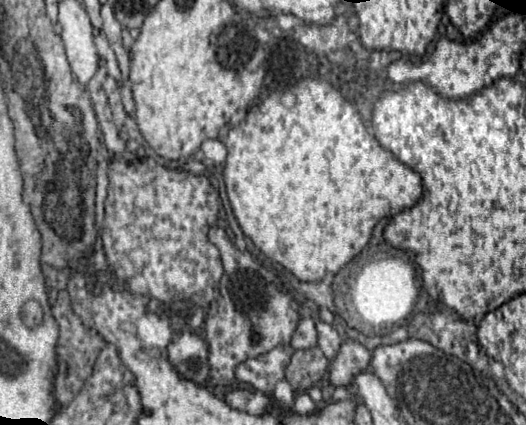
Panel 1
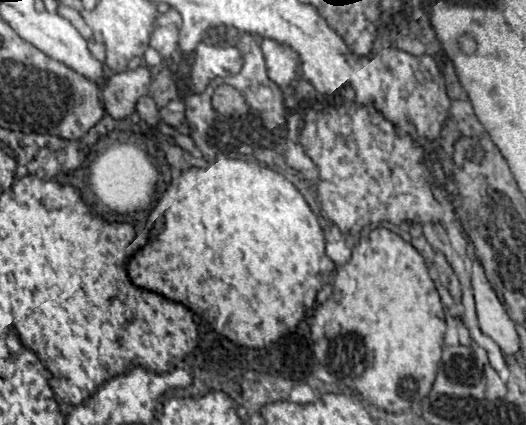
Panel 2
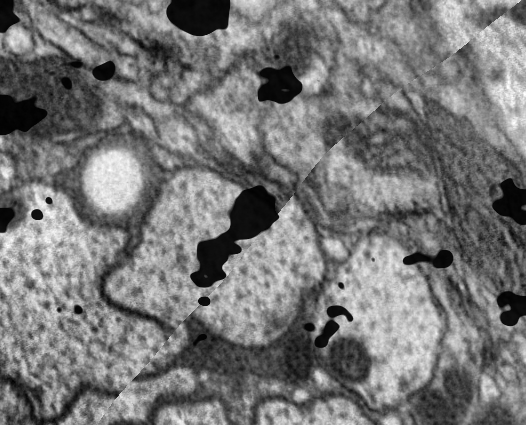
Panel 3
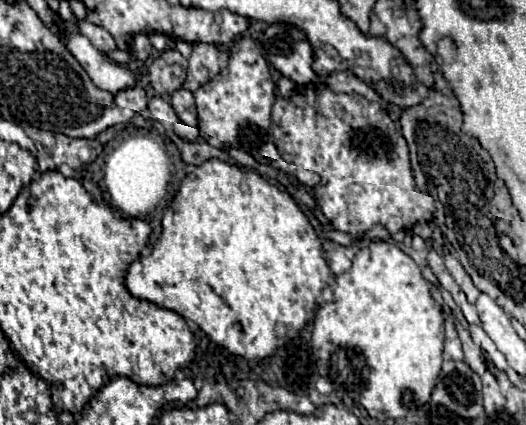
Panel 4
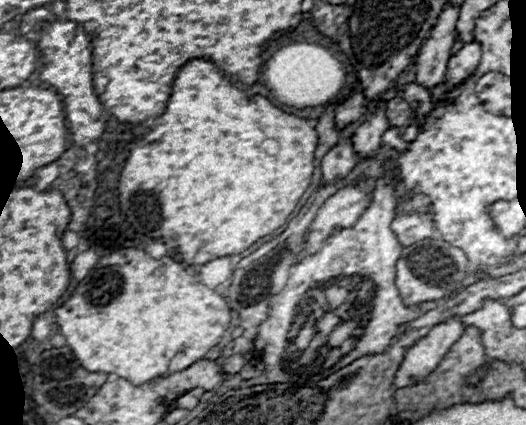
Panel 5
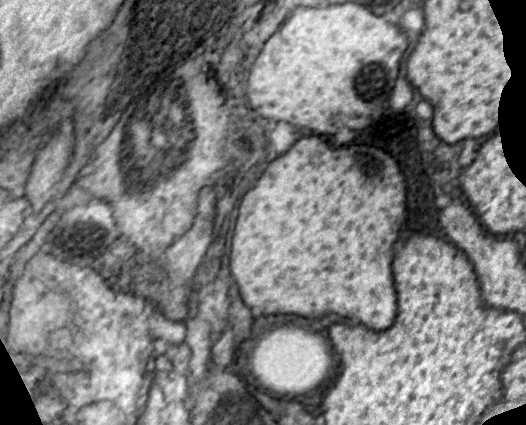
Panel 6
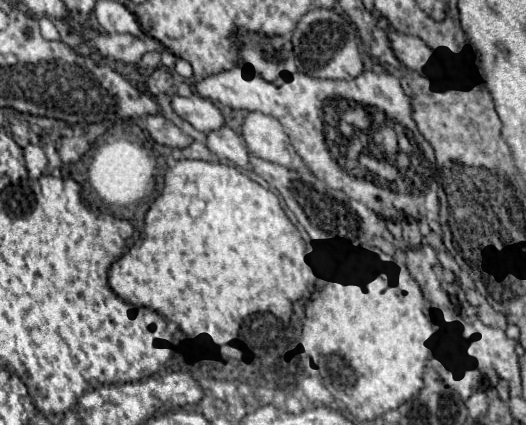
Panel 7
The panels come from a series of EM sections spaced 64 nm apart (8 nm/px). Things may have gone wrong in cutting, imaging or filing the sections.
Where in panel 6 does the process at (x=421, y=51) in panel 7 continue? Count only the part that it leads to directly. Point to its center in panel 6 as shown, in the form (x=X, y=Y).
(x=50, y=165)

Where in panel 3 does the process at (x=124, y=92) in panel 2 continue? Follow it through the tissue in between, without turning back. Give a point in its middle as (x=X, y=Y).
(x=143, y=126)

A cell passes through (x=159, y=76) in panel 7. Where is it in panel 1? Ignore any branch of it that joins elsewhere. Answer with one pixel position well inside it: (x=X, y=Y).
(x=307, y=365)

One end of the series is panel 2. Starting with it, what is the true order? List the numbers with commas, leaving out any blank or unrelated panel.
2, 1, 4, 3, 6, 5, 7

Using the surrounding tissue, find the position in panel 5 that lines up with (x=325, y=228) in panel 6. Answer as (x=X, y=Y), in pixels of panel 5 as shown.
(x=212, y=172)

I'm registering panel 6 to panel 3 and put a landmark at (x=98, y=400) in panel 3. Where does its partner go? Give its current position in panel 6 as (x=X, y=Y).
(x=486, y=284)

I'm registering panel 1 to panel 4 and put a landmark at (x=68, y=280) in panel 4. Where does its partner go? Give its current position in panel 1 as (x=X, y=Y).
(x=478, y=207)

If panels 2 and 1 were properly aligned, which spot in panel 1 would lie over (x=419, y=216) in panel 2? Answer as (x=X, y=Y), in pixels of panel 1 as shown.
(x=125, y=161)

